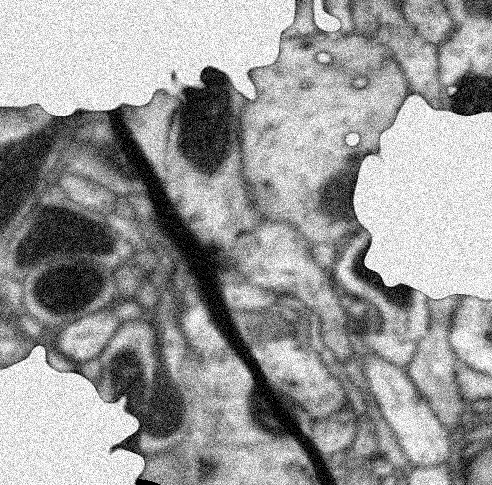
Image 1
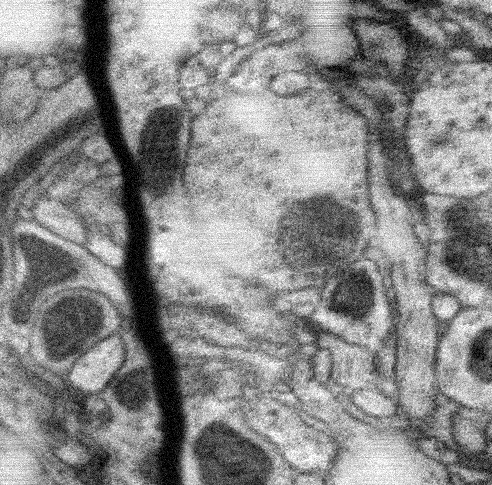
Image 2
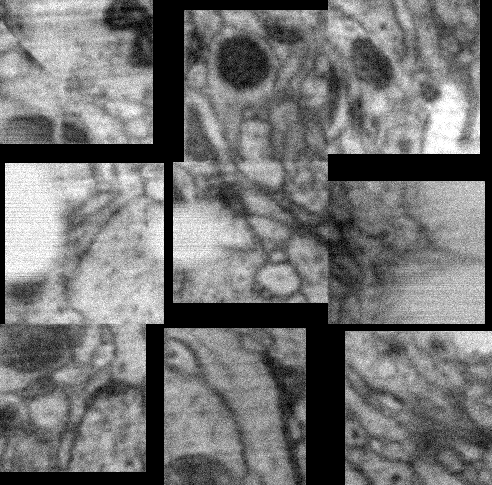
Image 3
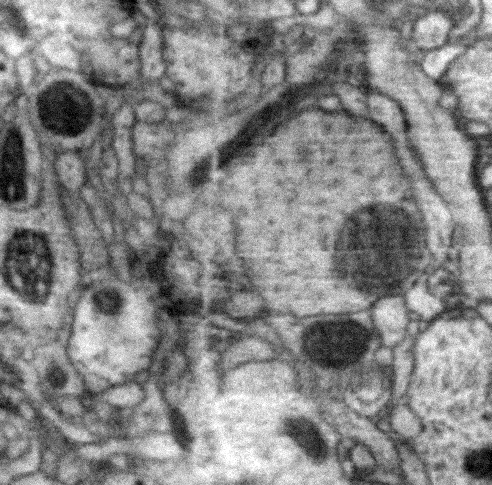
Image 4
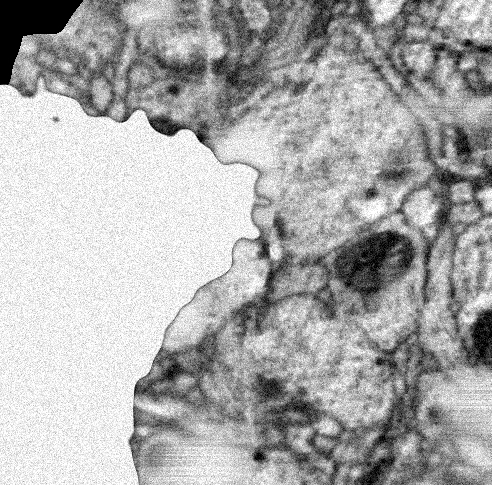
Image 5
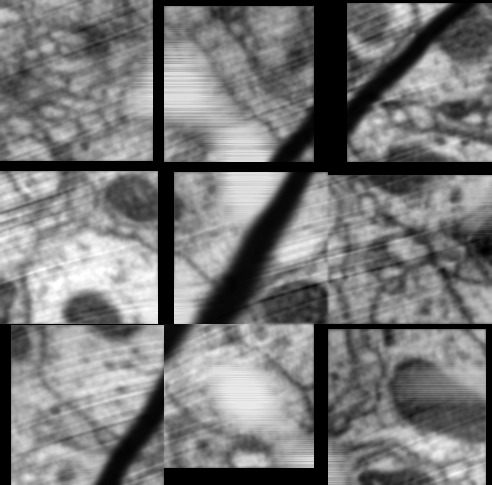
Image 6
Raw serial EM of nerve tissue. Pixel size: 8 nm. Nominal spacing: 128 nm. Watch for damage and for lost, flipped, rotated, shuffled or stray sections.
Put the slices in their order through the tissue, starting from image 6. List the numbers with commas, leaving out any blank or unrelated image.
6, 5, 4, 3, 2, 1

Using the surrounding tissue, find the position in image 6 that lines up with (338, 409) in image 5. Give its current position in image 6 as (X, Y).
(264, 449)

